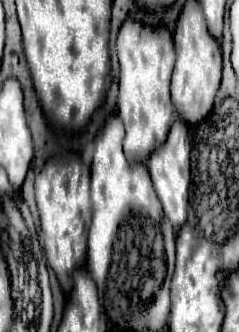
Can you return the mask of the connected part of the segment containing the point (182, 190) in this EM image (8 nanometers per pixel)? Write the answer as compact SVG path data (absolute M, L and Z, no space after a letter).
M174 119L170 135L166 139L166 143L162 147L158 147L158 151L154 151L154 155L150 155L148 159L148 171L156 189L156 195L164 207L164 215L168 217L168 221L172 223L174 231L178 231L182 227L182 223L186 221L186 213L188 213L188 189L190 189L190 151L192 151L192 141L190 141L190 129L186 127L186 123L182 123L182 119Z

